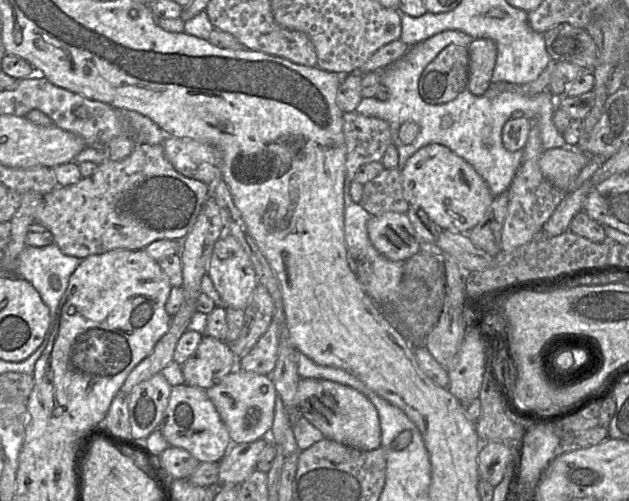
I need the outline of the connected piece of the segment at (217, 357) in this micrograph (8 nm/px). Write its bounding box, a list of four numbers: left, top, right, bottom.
[182,335,238,389]

